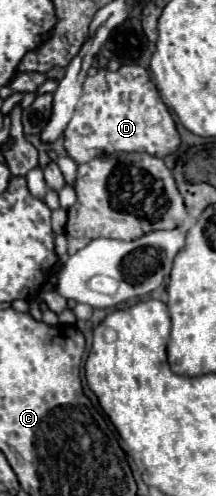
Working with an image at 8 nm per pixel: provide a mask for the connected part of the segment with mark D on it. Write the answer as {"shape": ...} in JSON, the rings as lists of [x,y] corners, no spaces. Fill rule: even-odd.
{"shape":[[[122,65],[118,71],[98,69],[94,77],[86,77],[74,117],[64,131],[64,149],[78,165],[116,151],[166,157],[176,151],[178,145],[180,135],[176,131],[176,123],[168,107],[162,103],[156,87],[150,83],[148,71],[140,65]],[[150,109],[160,113],[158,121],[150,121]]]}

